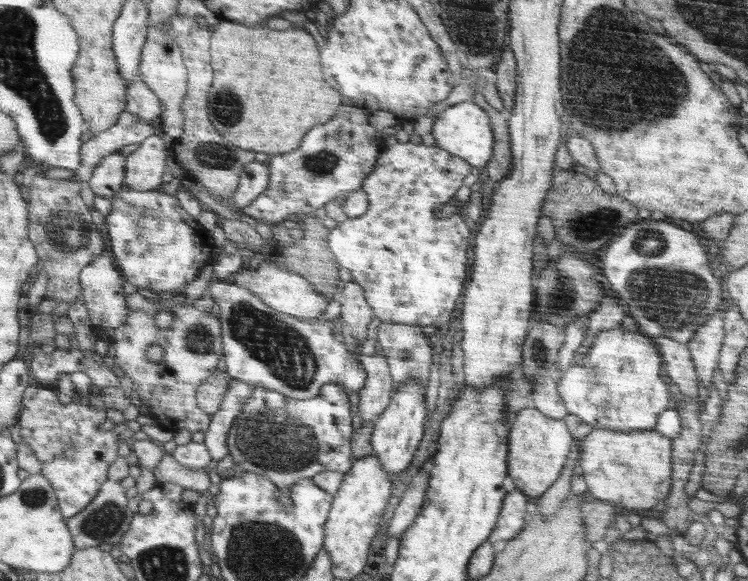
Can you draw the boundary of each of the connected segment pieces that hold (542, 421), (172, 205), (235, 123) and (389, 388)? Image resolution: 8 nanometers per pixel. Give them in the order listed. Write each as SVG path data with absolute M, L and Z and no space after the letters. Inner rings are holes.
M529 405L516 414L513 422L514 432L509 432L510 448L514 448L514 452L510 452L510 476L516 490L534 499L548 491L560 478L574 441L579 439L570 432L570 424L566 424L566 420L545 416Z
M129 188L120 190L112 198L114 210L107 217L109 239L112 242L112 253L117 258L117 265L127 280L141 291L174 296L176 290L182 290L194 281L194 276L202 266L210 265L214 242L206 234L193 214L190 214L181 203L180 195L176 197L162 193L159 188L150 191L139 191ZM144 208L154 208L164 226L176 230L176 236L154 236L152 240L142 238Z
M226 19L214 28L214 88L210 88L210 120L214 120L214 128L218 128L218 132L222 132L222 136L234 146L264 152L270 157L293 151L301 146L310 128L332 119L340 110L340 104L340 93L330 88L320 74L318 50L310 34L302 30L274 32L260 26L248 28ZM252 98L256 98L256 102L262 100L262 104L258 102L258 108L244 108L244 102L248 104Z
M382 354L362 355L359 362L365 365L368 372L364 388L356 396L357 416L361 417L363 425L366 422L375 422L388 408L394 388L389 364Z

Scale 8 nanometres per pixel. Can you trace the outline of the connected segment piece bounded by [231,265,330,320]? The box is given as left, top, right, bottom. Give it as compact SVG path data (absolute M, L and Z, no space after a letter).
M260 266L255 270L240 270L231 277L232 282L244 289L249 289L254 295L262 298L270 309L276 309L278 312L290 314L303 320L317 319L322 315L329 305L328 299L316 293L312 285L296 272L287 272L276 266Z

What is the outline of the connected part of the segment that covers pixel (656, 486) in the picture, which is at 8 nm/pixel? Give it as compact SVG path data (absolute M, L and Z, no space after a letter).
M594 428L580 442L579 465L590 499L605 500L621 509L621 513L651 514L671 492L672 439L653 430L620 432Z

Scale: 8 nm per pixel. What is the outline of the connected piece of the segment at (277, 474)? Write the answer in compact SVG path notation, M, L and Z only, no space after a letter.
M325 384L314 398L298 400L286 397L274 389L253 385L251 395L245 401L244 408L229 428L227 445L234 464L244 468L246 472L272 480L278 488L290 488L299 480L312 479L324 470L336 470L341 473L350 470L353 464L350 459L353 449L348 448L348 444L353 440L354 428L348 396L340 386Z

